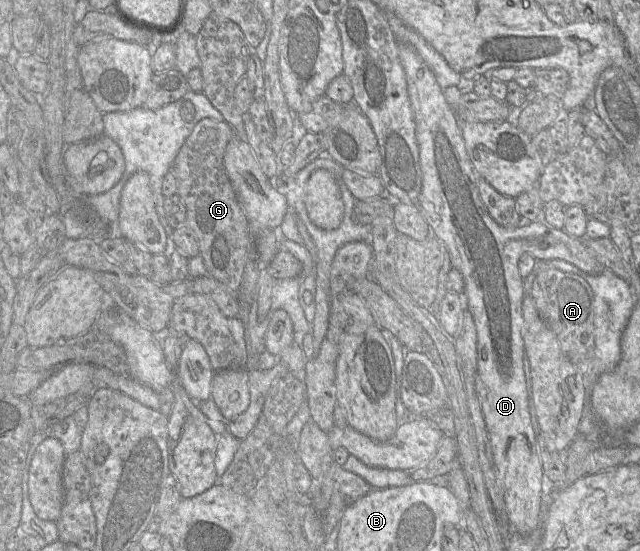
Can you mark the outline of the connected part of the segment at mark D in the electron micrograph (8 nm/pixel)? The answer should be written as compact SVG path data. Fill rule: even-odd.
M399 44L398 49L399 59L406 75L419 147L422 187L418 206L431 228L432 236L436 237L445 247L452 268L457 269L463 277L465 307L471 313L477 331L476 391L490 436L496 465L496 477L504 490L506 523L509 522L521 535L529 535L535 530L539 520L544 471L531 421L523 368L525 348L522 302L525 290L518 262L522 254L529 253L538 261L565 260L590 275L599 274L607 268L597 260L593 251L584 244L583 239L572 237L563 229L556 229L548 225L543 219L522 223L513 229L504 228L492 219L479 194L481 176L474 169L468 157L460 121L453 108L446 101L444 90L436 81L434 73L416 51L404 44Z

